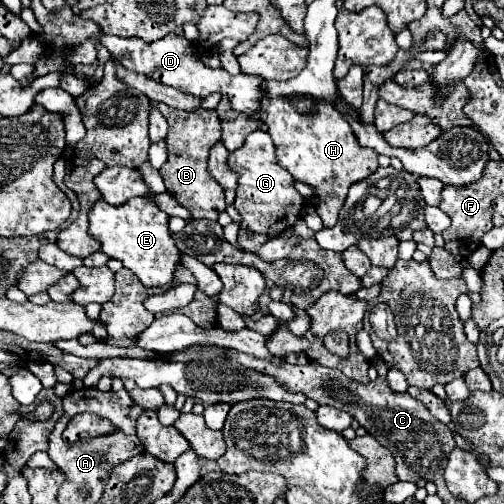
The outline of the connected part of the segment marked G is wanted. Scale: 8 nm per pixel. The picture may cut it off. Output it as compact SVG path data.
M253 131L241 149L229 153L227 167L239 173L235 209L243 217L239 231L239 245L243 249L257 249L257 245L261 247L267 239L277 237L287 227L295 225L295 221L301 217L305 201L293 187L295 179L277 165L275 147L267 131Z

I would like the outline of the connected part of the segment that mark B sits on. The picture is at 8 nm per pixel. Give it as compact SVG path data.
M159 103L159 109L169 121L169 133L167 133L169 159L159 169L159 175L163 177L167 191L189 211L193 219L205 217L205 219L217 221L219 213L225 211L225 197L223 197L221 185L217 185L207 171L207 157L209 157L209 149L221 137L219 119L191 119L187 117L189 113L171 109L169 105L163 105L163 103Z

